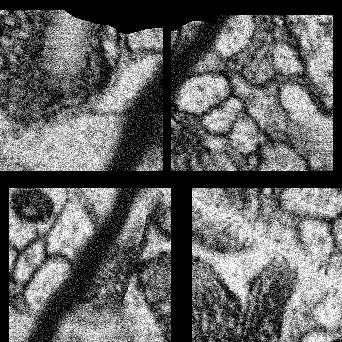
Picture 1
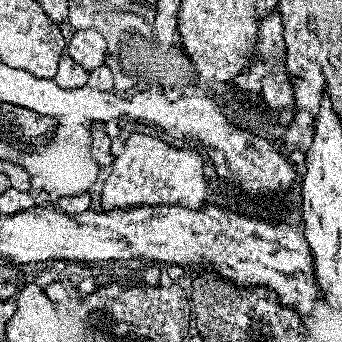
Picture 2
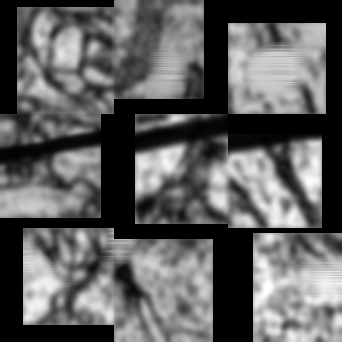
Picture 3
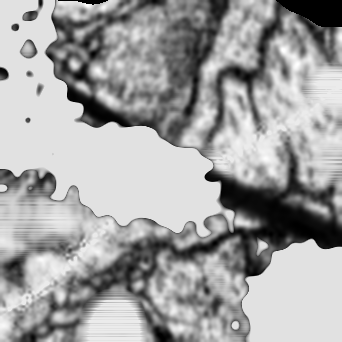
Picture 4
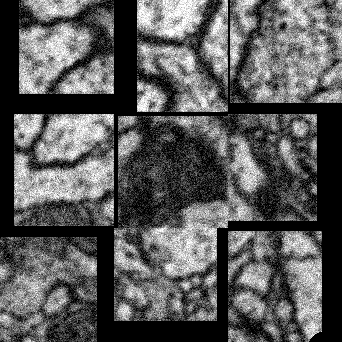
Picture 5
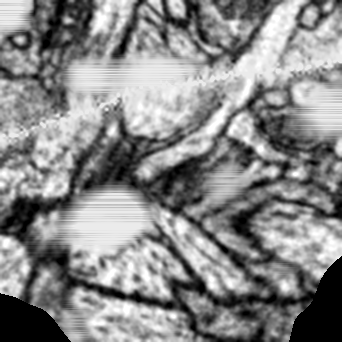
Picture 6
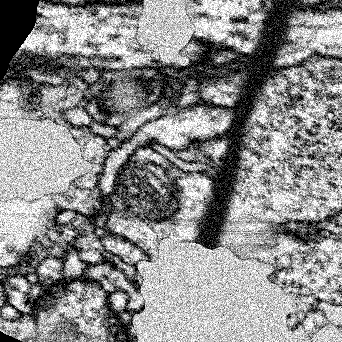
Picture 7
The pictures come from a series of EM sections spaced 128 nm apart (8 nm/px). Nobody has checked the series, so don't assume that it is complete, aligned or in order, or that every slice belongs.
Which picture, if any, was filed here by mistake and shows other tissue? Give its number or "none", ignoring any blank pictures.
1

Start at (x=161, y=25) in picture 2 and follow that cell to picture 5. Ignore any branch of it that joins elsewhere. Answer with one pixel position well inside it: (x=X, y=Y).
(x=128, y=257)

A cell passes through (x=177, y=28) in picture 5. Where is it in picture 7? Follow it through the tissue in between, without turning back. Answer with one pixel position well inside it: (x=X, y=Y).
(x=243, y=12)

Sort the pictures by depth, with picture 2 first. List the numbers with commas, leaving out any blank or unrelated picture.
2, 6, 5, 4, 3, 7

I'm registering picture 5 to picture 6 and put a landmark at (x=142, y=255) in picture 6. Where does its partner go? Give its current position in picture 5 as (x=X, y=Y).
(x=97, y=122)

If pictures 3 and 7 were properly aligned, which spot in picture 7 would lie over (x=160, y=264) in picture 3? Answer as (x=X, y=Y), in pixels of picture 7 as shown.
(x=243, y=188)

